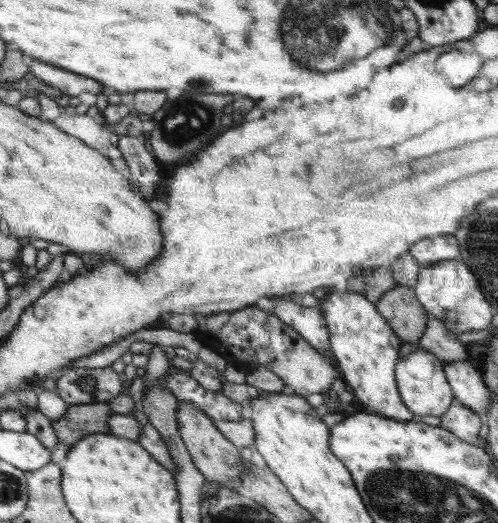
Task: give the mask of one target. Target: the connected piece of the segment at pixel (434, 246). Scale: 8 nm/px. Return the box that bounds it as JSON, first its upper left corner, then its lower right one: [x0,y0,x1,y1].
[408,234,461,268]

